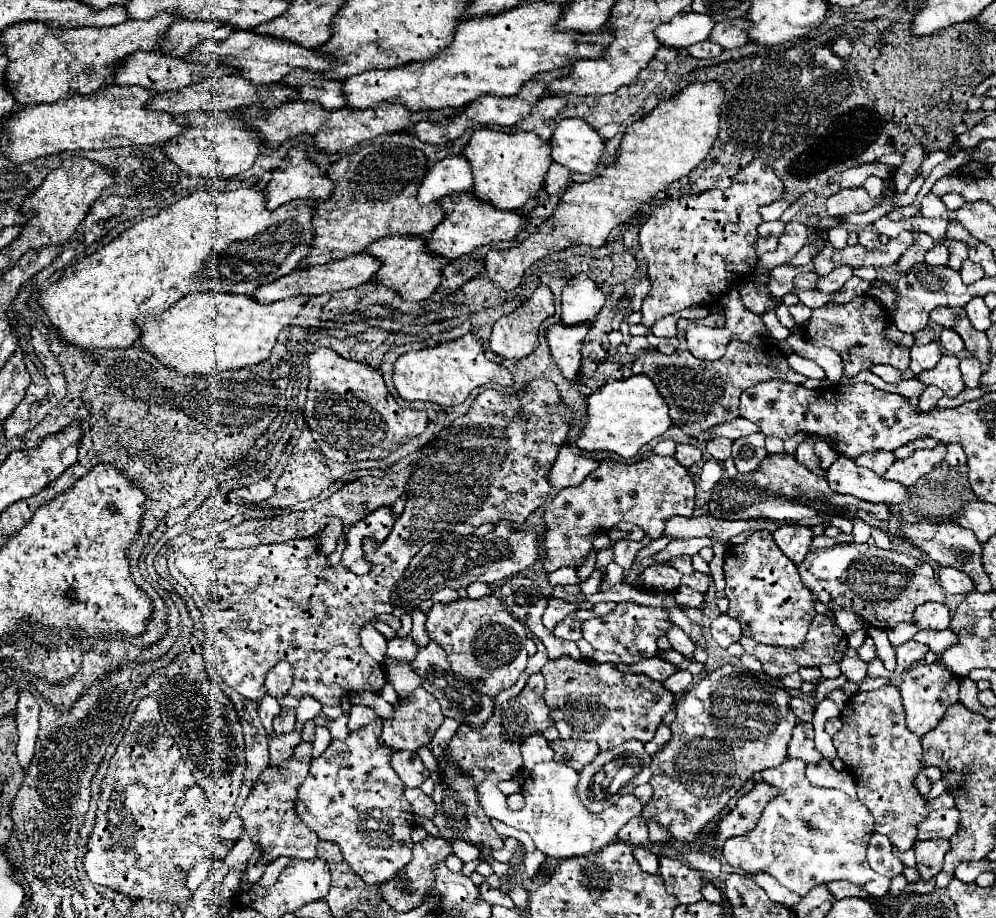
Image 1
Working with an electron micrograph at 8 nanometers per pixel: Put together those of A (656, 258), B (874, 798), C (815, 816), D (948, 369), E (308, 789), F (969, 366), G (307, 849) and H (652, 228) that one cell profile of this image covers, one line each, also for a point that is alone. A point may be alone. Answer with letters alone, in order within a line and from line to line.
A H
B
C
D
E
F
G

